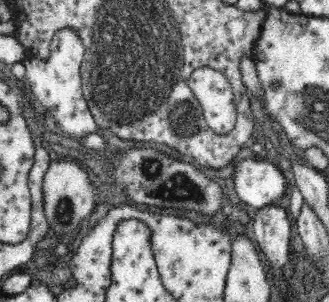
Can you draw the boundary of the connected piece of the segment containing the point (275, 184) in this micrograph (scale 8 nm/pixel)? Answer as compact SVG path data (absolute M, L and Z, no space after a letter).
M243 158L232 170L235 192L250 210L259 210L271 200L283 198L288 189L282 172L271 162Z

